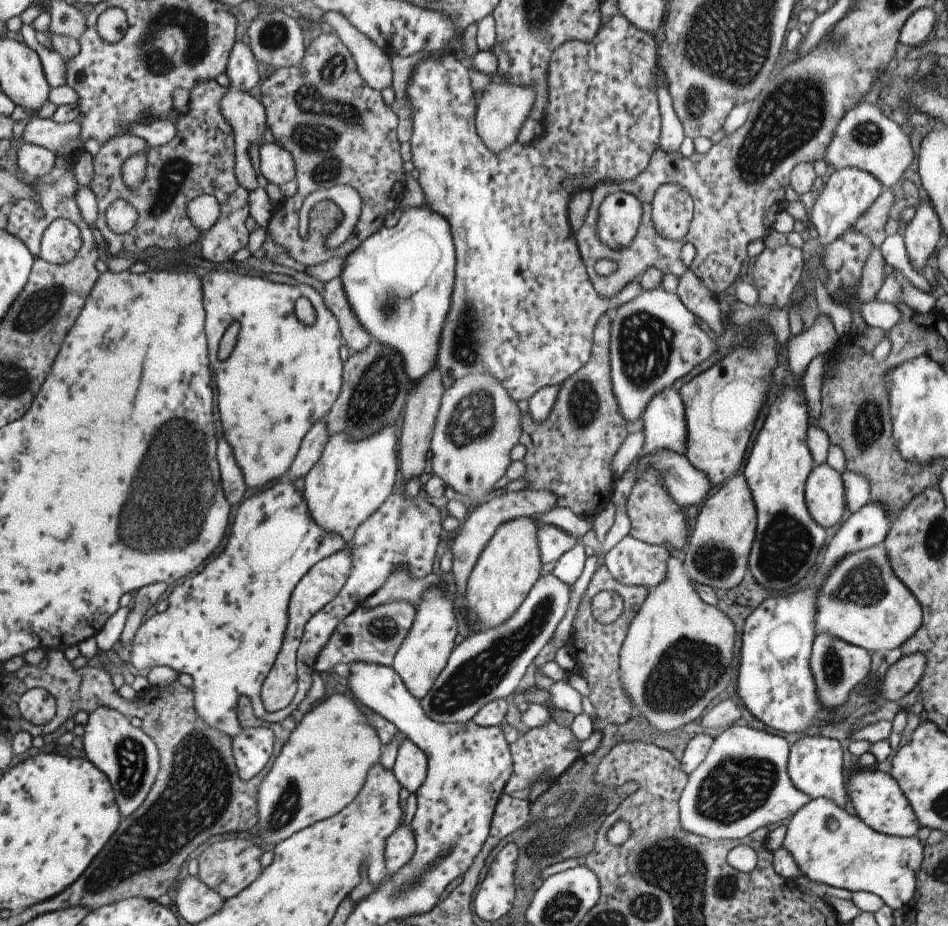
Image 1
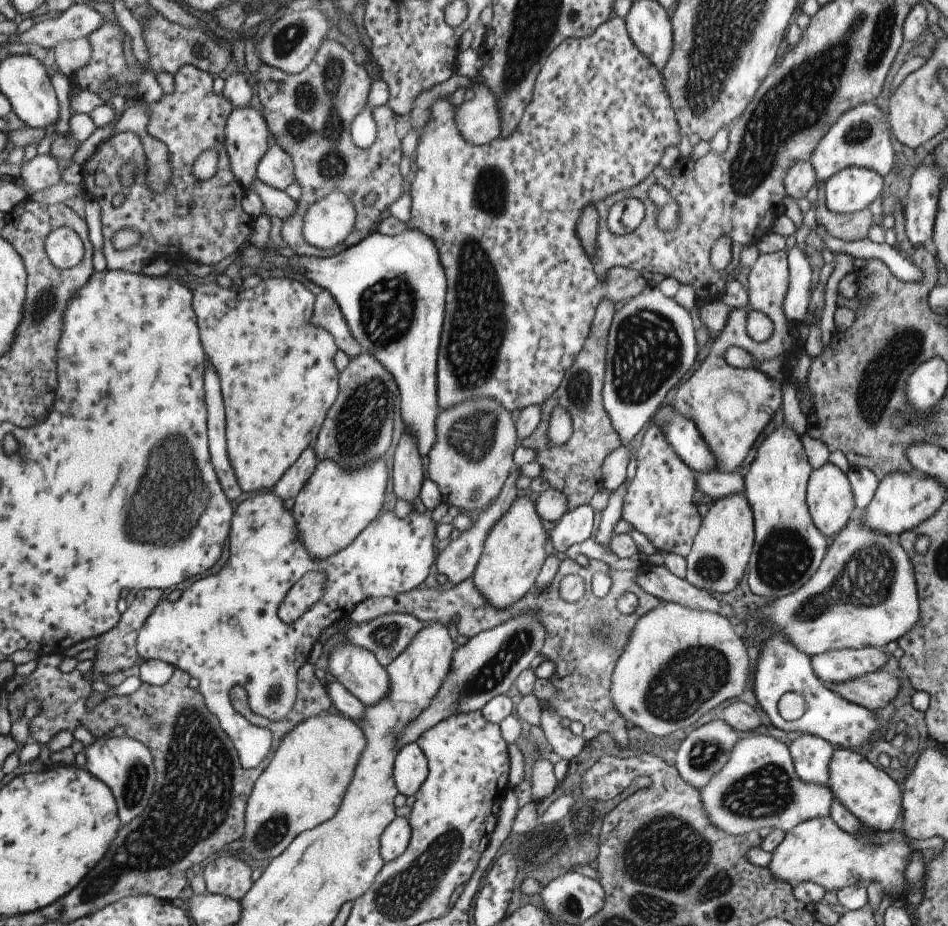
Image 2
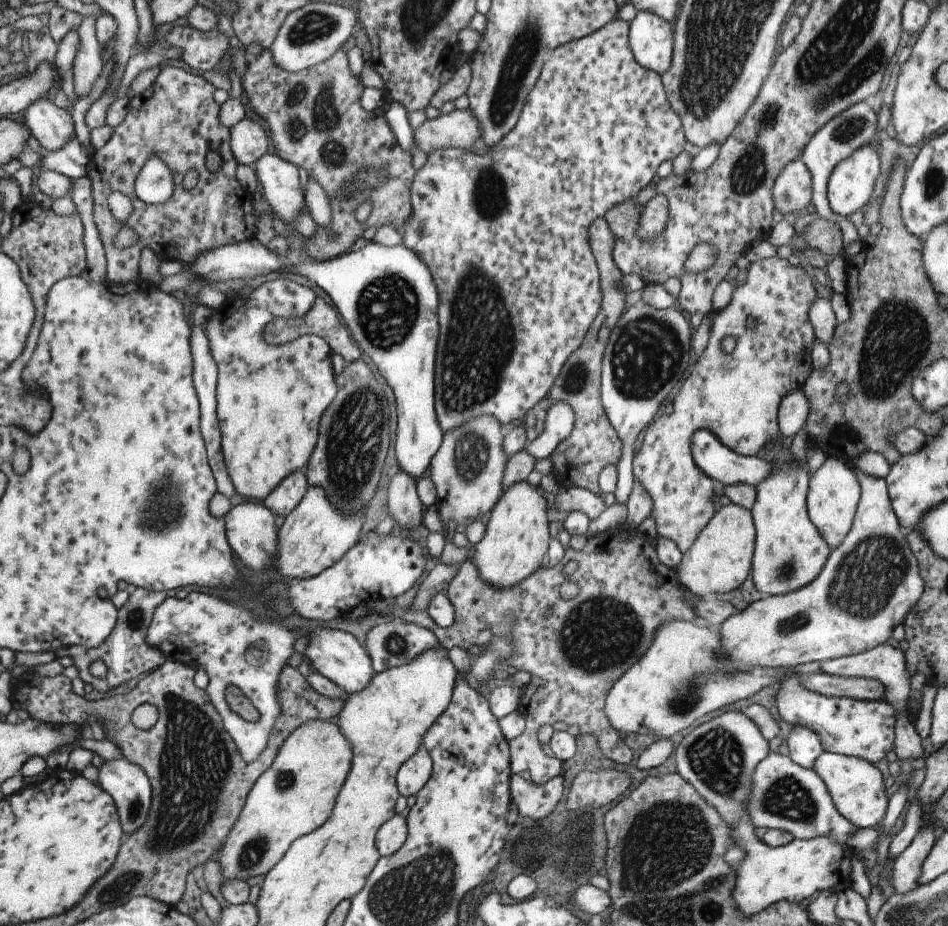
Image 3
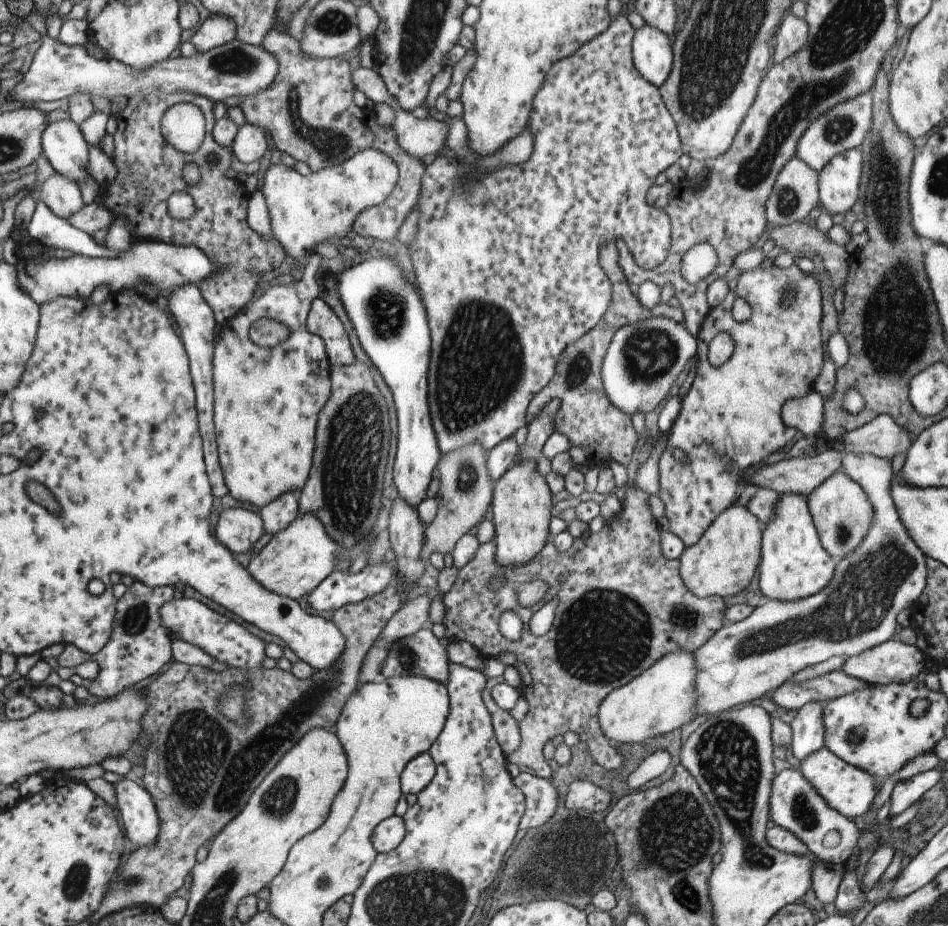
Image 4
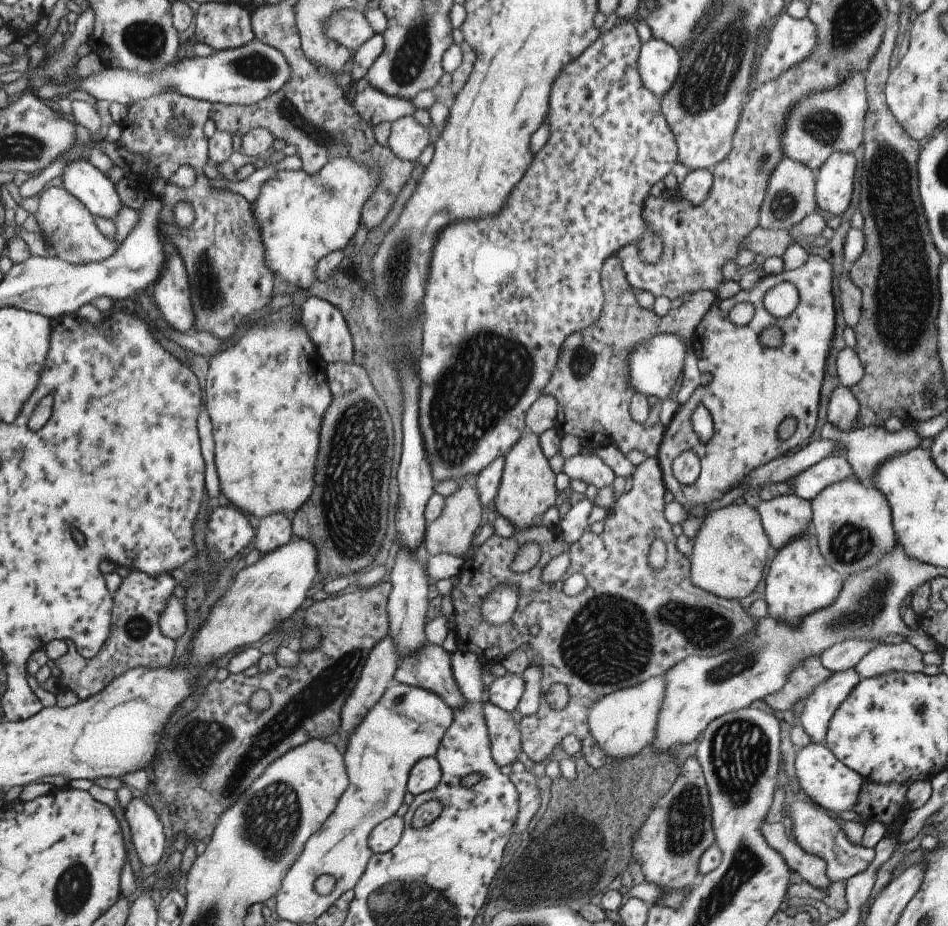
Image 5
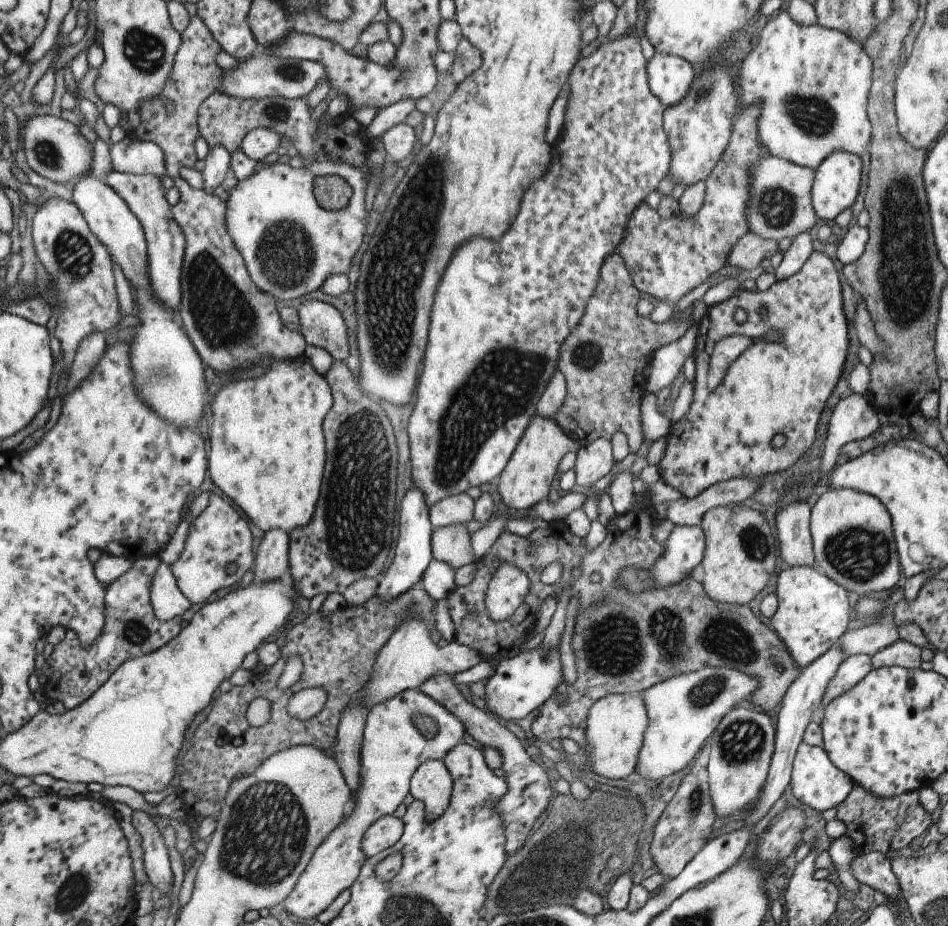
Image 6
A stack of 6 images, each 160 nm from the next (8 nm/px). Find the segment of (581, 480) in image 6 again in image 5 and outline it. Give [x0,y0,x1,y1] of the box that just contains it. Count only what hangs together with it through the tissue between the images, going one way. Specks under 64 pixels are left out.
[562,445,614,489]

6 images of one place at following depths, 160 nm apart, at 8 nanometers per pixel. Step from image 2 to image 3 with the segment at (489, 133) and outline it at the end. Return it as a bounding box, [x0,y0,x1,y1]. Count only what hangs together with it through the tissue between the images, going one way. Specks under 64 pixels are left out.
[412,108,482,155]

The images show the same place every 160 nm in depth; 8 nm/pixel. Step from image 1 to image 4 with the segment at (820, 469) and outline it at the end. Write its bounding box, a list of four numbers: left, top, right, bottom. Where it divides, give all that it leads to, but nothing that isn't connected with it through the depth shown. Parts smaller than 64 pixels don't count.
[806,469,873,564]

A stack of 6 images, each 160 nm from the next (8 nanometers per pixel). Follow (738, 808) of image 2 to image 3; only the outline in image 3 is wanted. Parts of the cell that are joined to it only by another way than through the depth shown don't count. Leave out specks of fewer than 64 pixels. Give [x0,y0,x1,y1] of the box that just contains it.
[744,752,857,848]

